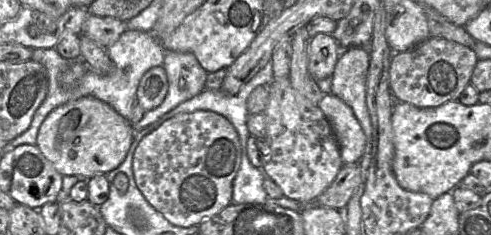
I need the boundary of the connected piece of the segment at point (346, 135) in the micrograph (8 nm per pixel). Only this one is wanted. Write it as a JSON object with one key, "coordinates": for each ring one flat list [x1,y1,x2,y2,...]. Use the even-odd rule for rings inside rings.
{"coordinates":[[331,93,322,97,319,107,336,137,343,164,358,162,365,152,366,137,352,109]]}

